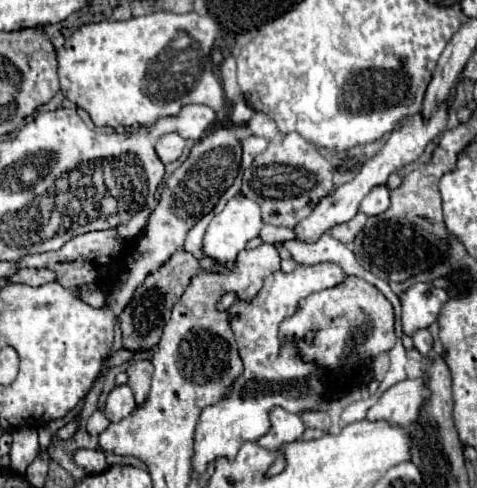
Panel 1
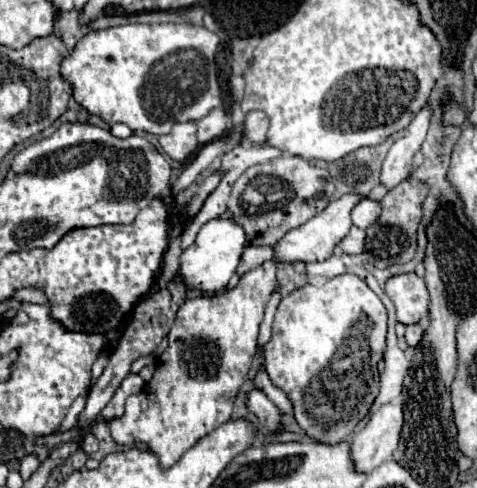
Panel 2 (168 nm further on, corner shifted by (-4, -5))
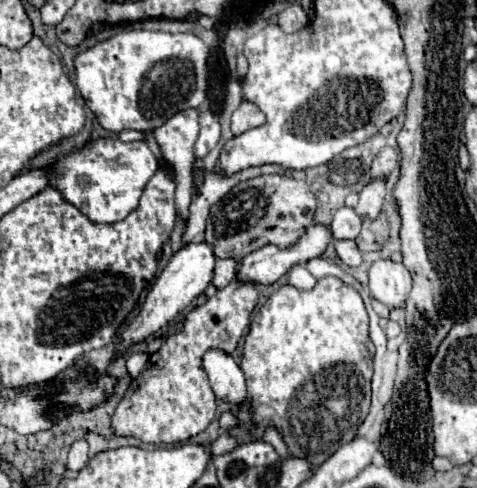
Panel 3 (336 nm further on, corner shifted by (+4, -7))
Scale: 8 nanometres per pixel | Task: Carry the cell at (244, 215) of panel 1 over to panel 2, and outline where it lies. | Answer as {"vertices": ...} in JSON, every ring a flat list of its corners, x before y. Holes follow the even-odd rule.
{"vertices":[[224,214,216,220,210,220,208,224,202,226,194,244,188,246,180,256,178,274,184,282,184,286,188,290,200,290,200,292,208,292,208,294,224,290,228,280,236,272,244,246,246,246,244,230,240,230,240,226,236,226,236,222,232,222,232,218,228,214]]}

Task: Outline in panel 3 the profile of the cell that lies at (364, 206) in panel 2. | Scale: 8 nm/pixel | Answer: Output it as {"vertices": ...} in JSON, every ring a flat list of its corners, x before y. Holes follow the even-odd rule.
{"vertices":[[340,208,332,220,332,234,334,238,356,238,360,234,360,228,362,228,362,222,360,216,356,216,356,210,354,208]]}

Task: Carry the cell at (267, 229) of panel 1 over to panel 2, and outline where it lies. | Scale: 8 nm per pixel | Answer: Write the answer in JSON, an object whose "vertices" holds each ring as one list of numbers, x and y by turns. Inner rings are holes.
{"vertices":[[246,246,244,252,242,252,242,258,240,258,240,264,236,268,236,274,242,276,244,272,260,266,262,262,270,260,272,258,272,248,270,246,264,246,264,248,258,248,258,246]]}

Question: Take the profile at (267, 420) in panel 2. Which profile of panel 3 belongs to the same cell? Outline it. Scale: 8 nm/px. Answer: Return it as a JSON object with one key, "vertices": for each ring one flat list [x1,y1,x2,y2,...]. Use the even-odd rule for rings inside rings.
{"vertices":[[210,350,204,354,204,370,210,378,214,394,224,400,240,406,246,400,246,382,240,366,230,354,220,350]]}

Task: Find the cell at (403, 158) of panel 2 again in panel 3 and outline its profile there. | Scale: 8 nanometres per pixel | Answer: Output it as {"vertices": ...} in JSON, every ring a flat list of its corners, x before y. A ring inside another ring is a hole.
{"vertices":[[374,178,370,180,362,194,360,194,360,202,358,206,354,208,360,216,366,216,366,218,376,218,382,210,382,204,384,204,384,198,388,194,388,186,386,186,386,178]]}

